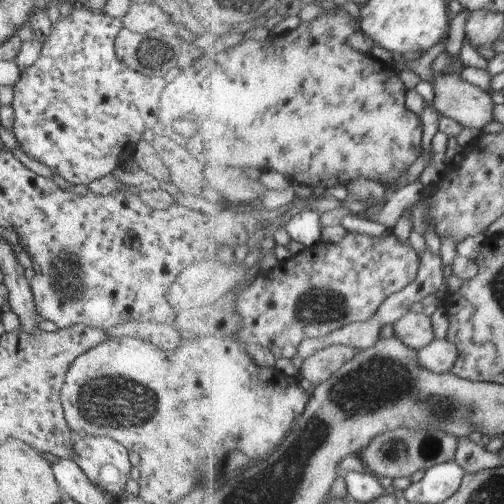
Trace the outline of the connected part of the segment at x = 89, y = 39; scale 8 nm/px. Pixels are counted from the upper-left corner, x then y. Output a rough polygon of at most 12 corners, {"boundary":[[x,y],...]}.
{"boundary":[[74,3],[12,87],[19,149],[69,185],[131,157],[163,80]]}

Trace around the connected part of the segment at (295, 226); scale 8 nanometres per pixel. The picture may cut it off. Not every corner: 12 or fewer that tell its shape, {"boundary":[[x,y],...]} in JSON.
{"boundary":[[310,210],[290,218],[285,229],[305,248],[322,238],[321,216]]}

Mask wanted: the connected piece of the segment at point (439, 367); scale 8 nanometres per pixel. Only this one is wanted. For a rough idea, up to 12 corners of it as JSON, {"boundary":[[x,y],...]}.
{"boundary":[[447,338],[418,351],[419,364],[432,372],[451,372],[458,346]]}

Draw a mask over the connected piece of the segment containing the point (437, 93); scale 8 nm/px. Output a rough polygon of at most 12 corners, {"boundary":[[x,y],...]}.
{"boundary":[[434,72],[434,107],[463,127],[493,122],[493,98],[464,75]]}

